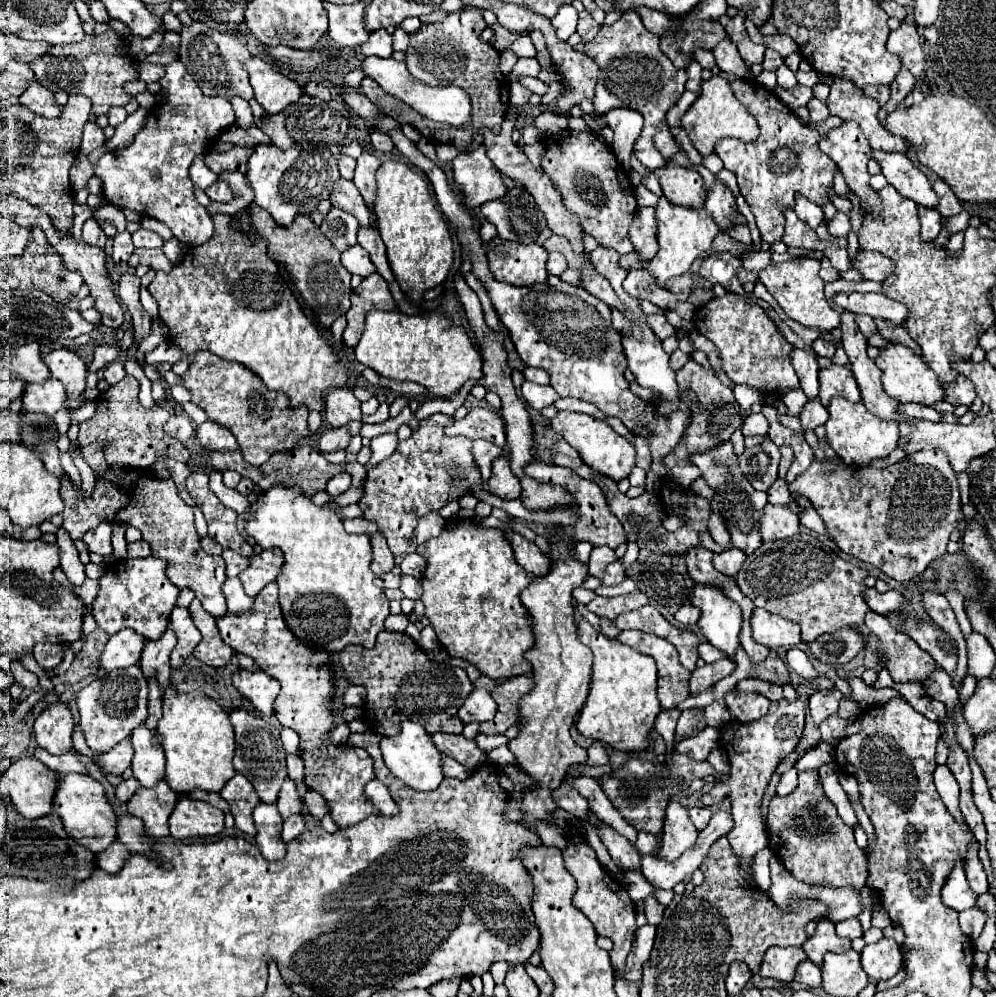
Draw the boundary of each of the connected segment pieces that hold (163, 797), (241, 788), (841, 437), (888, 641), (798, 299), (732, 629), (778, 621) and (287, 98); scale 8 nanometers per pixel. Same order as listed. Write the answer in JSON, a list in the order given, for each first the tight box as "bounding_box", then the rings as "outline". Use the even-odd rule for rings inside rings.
[{"bounding_box":[126,780,180,838],"outline":[[[162,780],[154,788],[136,790],[136,794],[126,802],[128,814],[144,822],[146,834],[154,838],[168,836],[168,818],[176,808],[180,796]]]},{"bounding_box":[220,774,260,836],"outline":[[[236,774],[226,782],[220,796],[230,804],[230,810],[236,820],[236,828],[248,836],[256,836],[256,826],[252,822],[252,810],[260,802],[254,786],[242,776]]]},{"bounding_box":[824,396,898,466],"outline":[[[836,396],[828,406],[828,414],[830,418],[824,424],[828,444],[848,466],[866,466],[870,460],[886,458],[898,446],[898,424],[876,418],[862,406],[862,402],[848,402],[846,398]]]},{"bounding_box":[864,612,936,682],"outline":[[[868,612],[864,624],[869,632],[878,636],[880,642],[880,658],[886,658],[886,670],[890,672],[894,682],[924,682],[936,668],[932,656],[928,656],[912,638],[906,634],[900,636],[898,630],[890,628],[886,616]]]},{"bounding_box":[760,258,836,330],"outline":[[[794,258],[782,264],[770,264],[760,270],[760,282],[768,288],[768,292],[776,298],[778,306],[784,314],[806,328],[820,328],[820,330],[834,330],[836,328],[836,312],[830,308],[824,296],[824,282],[818,276],[820,260],[816,258]]]},{"bounding_box":[692,584,740,658],"outline":[[[696,584],[692,588],[692,604],[702,610],[698,626],[708,638],[708,642],[718,650],[726,652],[728,658],[734,658],[740,644],[740,606],[728,596],[724,596],[722,590],[706,584]]]},{"bounding_box":[752,608,800,648],"outline":[[[756,608],[752,614],[752,636],[758,644],[768,648],[790,648],[800,644],[800,626],[780,618],[778,614]]]},{"bounding_box":[246,56,302,114],"outline":[[[258,56],[246,62],[246,70],[250,74],[250,84],[254,88],[256,100],[268,114],[282,112],[288,104],[298,102],[298,98],[302,96],[298,82],[276,72]]]}]

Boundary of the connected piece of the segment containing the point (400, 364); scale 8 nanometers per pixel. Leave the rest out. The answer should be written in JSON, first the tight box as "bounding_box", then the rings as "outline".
{"bounding_box":[354,294,482,398],"outline":[[[442,294],[440,304],[430,314],[424,314],[424,316],[408,316],[408,314],[402,314],[398,310],[394,310],[394,312],[372,310],[366,318],[366,330],[362,334],[362,340],[354,348],[356,360],[360,364],[372,368],[380,376],[386,376],[386,378],[392,378],[398,382],[410,380],[410,382],[422,384],[434,396],[450,398],[452,394],[458,392],[458,388],[466,380],[480,380],[482,378],[482,358],[476,352],[474,344],[470,342],[461,319],[460,323],[452,323],[452,318],[458,312],[460,312],[460,302],[458,302],[456,294]]]}

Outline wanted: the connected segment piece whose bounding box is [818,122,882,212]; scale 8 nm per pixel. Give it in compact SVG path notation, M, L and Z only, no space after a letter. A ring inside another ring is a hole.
M844 122L842 126L826 132L826 134L822 136L822 140L818 142L818 146L820 146L822 152L826 152L826 154L838 164L838 168L842 170L842 174L844 174L844 178L846 178L848 188L850 188L854 194L860 196L862 206L866 208L866 212L880 212L880 210L882 210L882 204L880 204L878 192L868 186L870 174L868 174L868 170L866 170L866 162L872 158L872 156L870 156L870 144L868 144L868 140L864 138L864 134L862 134L862 130L858 128L858 124L856 124L856 122Z

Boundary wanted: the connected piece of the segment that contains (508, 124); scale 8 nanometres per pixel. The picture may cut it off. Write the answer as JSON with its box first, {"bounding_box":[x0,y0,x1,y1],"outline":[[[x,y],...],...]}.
{"bounding_box":[476,119,586,256],"outline":[[[505,119],[502,123],[500,134],[492,134],[490,130],[476,130],[476,134],[482,134],[482,136],[484,136],[486,152],[488,152],[488,158],[492,160],[492,164],[494,164],[504,176],[508,176],[510,180],[516,180],[518,184],[522,184],[522,186],[534,196],[536,204],[538,204],[540,210],[544,212],[544,218],[546,218],[546,222],[548,222],[548,228],[550,228],[554,234],[568,238],[570,246],[576,250],[576,254],[586,256],[584,240],[582,240],[584,232],[582,232],[582,226],[580,226],[578,218],[576,218],[570,210],[566,210],[566,206],[562,204],[562,196],[560,196],[560,192],[556,190],[556,186],[552,184],[552,180],[548,178],[548,174],[542,172],[542,170],[538,170],[538,168],[534,168],[532,162],[530,162],[530,160],[526,158],[526,154],[522,152],[522,148],[512,142],[512,130],[514,130],[516,122],[517,119]]]}

